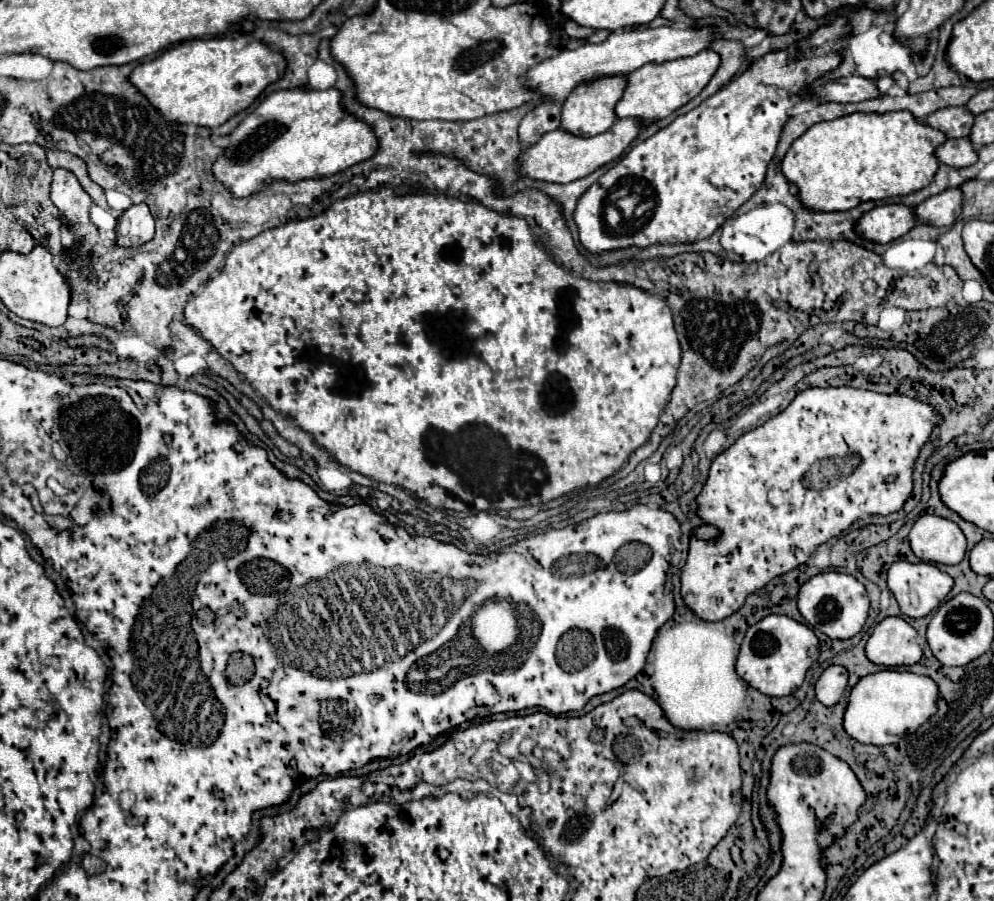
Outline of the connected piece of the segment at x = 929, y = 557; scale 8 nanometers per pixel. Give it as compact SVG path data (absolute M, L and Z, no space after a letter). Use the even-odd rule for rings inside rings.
M921 516L909 532L911 550L923 562L959 564L965 556L967 542L961 528L941 516Z

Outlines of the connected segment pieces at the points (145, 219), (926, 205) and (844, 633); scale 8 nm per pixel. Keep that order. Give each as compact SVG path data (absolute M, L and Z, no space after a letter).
M145 202L133 204L117 220L117 244L119 246L141 246L155 234L155 218Z
M947 188L935 196L929 196L923 204L915 208L917 220L927 220L935 226L951 226L963 212L963 192L961 188Z
M833 570L811 576L805 584L801 584L797 606L801 616L809 622L809 626L821 630L829 638L841 638L841 640L855 636L863 628L869 614L869 598L865 586L855 576Z

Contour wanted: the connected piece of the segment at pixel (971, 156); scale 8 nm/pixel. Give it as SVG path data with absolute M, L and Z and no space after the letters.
M951 138L947 140L943 146L939 146L939 162L943 164L949 164L953 168L965 168L965 166L971 166L977 162L977 150L973 146L973 142L969 138Z

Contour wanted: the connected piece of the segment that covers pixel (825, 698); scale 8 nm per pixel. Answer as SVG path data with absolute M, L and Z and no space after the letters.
M829 666L815 684L817 700L827 706L833 706L841 700L845 686L847 686L847 670L843 666Z

